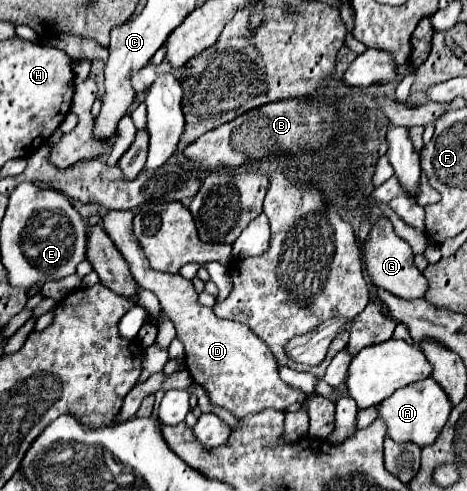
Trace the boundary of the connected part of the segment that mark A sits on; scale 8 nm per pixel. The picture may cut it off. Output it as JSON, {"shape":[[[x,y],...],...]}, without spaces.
{"shape":[[[419,380],[415,384],[409,384],[407,388],[399,388],[399,392],[393,392],[387,400],[383,400],[379,408],[379,416],[387,424],[387,436],[399,442],[415,442],[419,446],[433,444],[439,436],[443,424],[447,422],[447,416],[451,412],[451,400],[445,394],[445,390],[433,380]]]}

